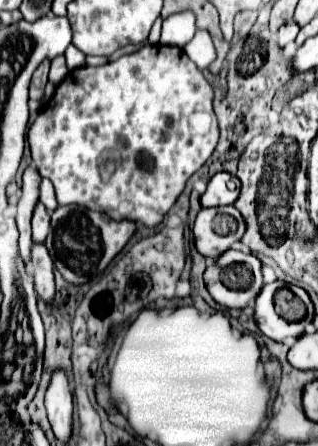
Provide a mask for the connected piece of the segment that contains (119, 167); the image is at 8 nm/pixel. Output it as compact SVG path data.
M151 45L151 47L143 47L137 53L131 55L123 55L117 61L111 61L103 67L79 67L73 69L55 89L55 95L51 97L51 101L41 109L41 113L37 115L35 123L29 127L27 133L29 145L31 145L31 155L33 155L33 165L39 169L41 177L47 177L57 193L57 203L59 205L83 205L91 211L97 213L105 213L115 221L135 221L141 223L145 227L155 227L163 221L165 213L175 205L175 201L179 199L179 195L183 193L187 179L199 171L203 167L203 163L213 155L217 141L219 141L219 125L217 125L217 117L213 111L213 87L209 85L209 81L203 77L203 73L199 71L199 67L183 53L183 49L179 47L169 47L169 45Z

